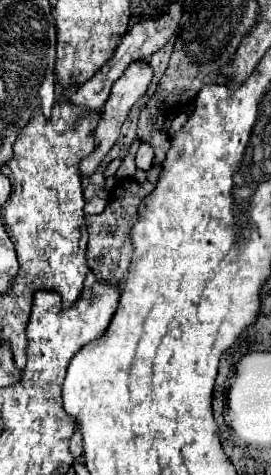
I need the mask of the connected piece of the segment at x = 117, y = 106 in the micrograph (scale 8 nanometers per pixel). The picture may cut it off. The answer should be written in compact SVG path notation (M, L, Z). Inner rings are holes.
M132 61L132 63L128 65L128 69L124 71L124 75L112 85L112 93L110 93L110 97L108 97L108 101L106 101L106 105L104 105L104 109L102 109L102 119L98 121L98 127L94 129L96 149L94 149L92 155L88 155L86 159L82 159L82 163L80 163L80 171L82 171L84 177L92 175L92 173L96 171L98 163L100 163L100 161L106 157L106 153L112 149L112 145L116 143L116 139L118 139L118 135L120 135L120 127L122 127L122 123L124 123L128 111L130 111L132 105L146 93L148 85L150 85L150 81L152 81L152 75L154 75L154 71L152 71L152 67L150 67L146 61Z

